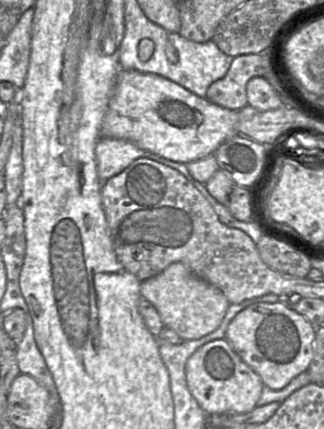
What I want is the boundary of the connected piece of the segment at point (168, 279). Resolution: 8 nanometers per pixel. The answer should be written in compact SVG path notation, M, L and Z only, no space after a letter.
M174 262L158 275L143 281L140 293L156 308L164 327L175 331L183 341L200 339L218 329L230 305L219 288L194 275L182 262Z

